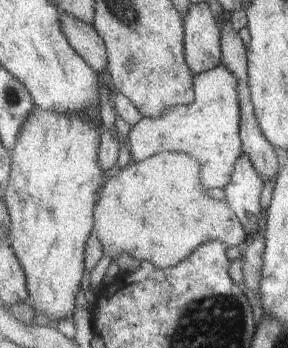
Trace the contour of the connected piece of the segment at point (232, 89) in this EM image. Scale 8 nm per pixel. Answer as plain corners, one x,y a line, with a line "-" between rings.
227,66
194,75
196,99
191,106
167,108
159,118
144,117
130,128
126,141
127,160
143,162
164,153
185,153
201,164
201,182
207,188
224,189
230,182
235,164
244,152
241,128
239,80

